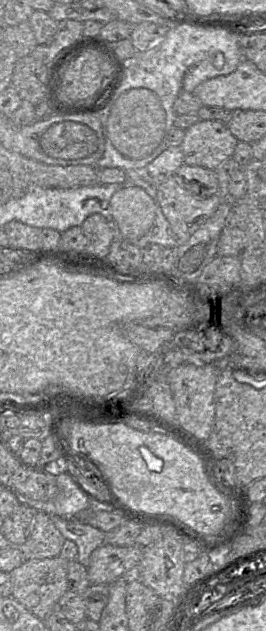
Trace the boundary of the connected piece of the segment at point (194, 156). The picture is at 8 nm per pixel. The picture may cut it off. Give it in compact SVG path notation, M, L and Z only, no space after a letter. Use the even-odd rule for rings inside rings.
M199 120L185 130L180 148L184 164L215 170L232 158L237 144L225 123Z

